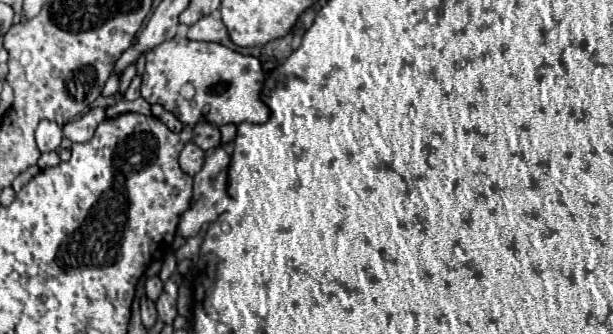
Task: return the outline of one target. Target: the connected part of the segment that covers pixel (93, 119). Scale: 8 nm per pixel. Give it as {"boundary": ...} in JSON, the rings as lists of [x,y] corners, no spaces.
{"boundary":[[[90,108],[82,118],[72,120],[64,126],[64,136],[70,142],[88,142],[94,136],[98,124],[104,120],[106,120],[104,108]]]}

